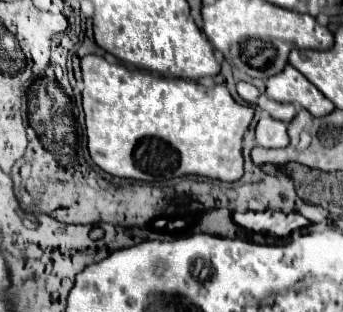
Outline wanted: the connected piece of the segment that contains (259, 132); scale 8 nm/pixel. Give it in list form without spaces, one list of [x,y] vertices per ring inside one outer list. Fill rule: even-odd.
[[[263,115],[255,129],[255,141],[265,149],[283,149],[289,145],[287,125],[269,115]]]

